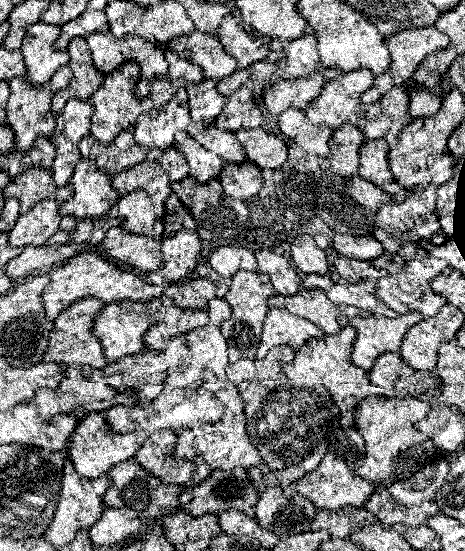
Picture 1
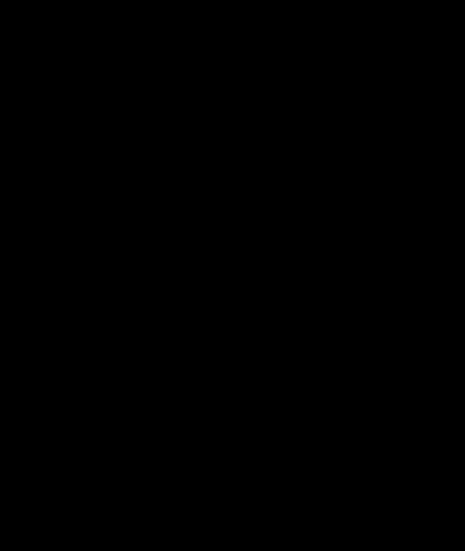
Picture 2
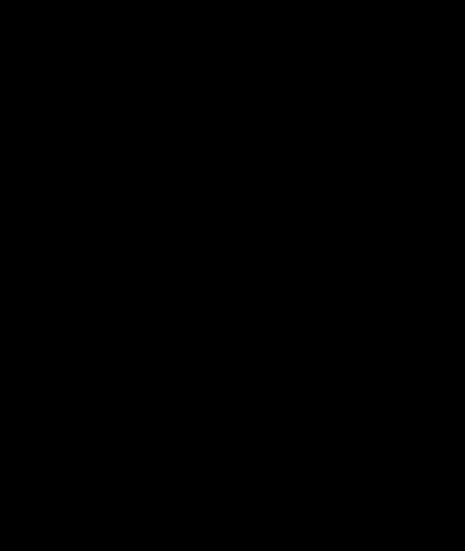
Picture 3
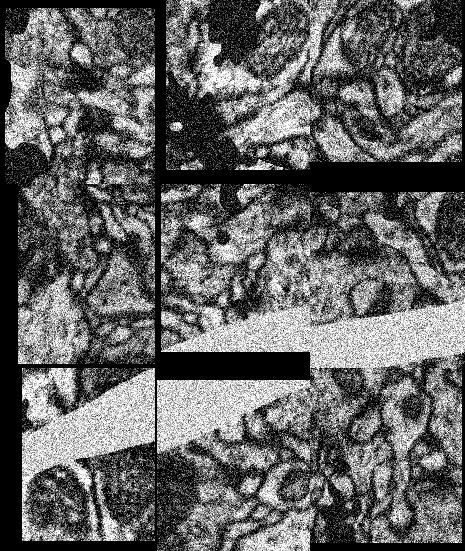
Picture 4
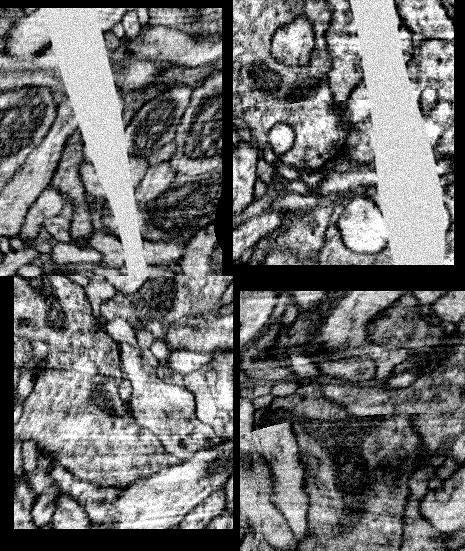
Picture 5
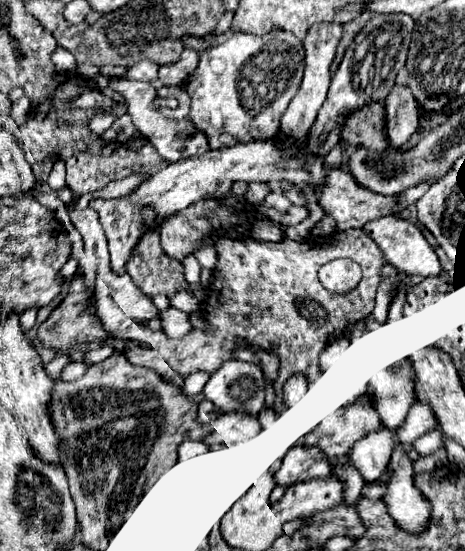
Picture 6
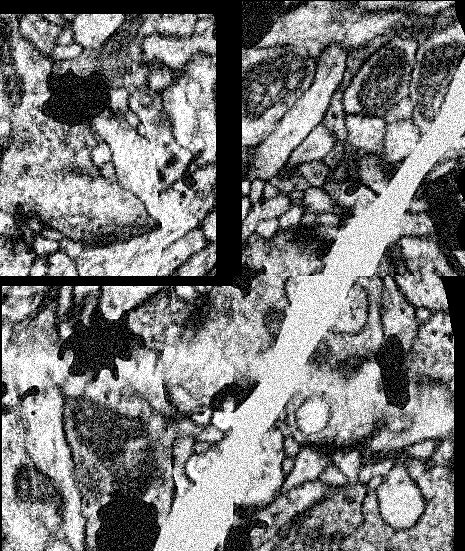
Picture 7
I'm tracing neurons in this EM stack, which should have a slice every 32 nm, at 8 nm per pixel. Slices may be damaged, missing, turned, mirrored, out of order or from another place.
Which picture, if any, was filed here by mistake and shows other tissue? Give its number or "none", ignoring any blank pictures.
1

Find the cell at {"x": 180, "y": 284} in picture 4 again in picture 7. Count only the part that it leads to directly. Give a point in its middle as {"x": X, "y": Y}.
{"x": 151, "y": 324}

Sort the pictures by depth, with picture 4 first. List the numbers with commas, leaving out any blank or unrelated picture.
4, 6, 7, 5

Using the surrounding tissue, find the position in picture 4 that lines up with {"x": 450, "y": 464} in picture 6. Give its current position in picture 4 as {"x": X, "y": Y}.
{"x": 444, "y": 478}

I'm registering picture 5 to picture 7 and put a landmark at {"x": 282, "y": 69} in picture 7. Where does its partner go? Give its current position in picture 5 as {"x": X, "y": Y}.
{"x": 22, "y": 113}

